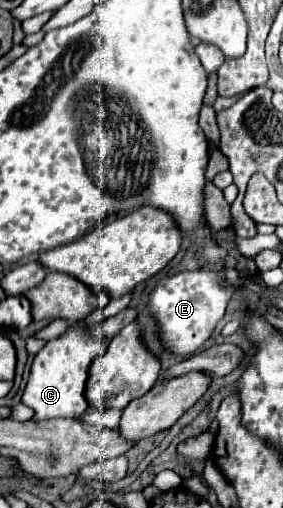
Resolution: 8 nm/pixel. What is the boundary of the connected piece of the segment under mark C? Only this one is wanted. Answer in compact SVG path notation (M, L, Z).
M82 321L72 323L64 335L46 341L46 345L34 357L30 379L22 395L22 403L26 403L36 411L34 421L54 419L54 417L76 419L86 411L88 401L84 397L84 389L90 363L96 355L104 353L108 347L108 341L104 337L92 335L92 327L94 325L86 325Z

